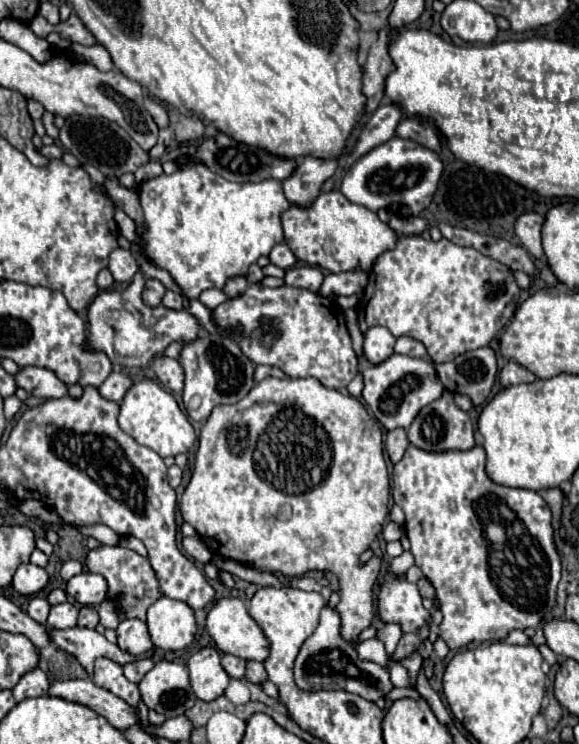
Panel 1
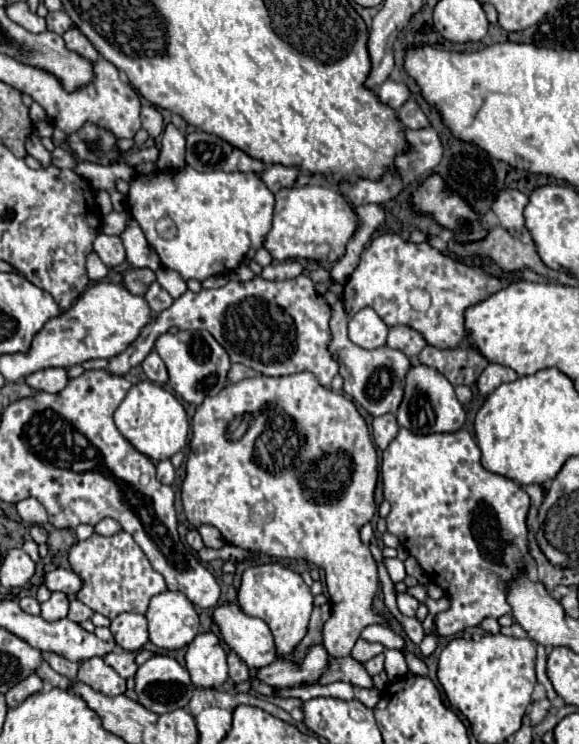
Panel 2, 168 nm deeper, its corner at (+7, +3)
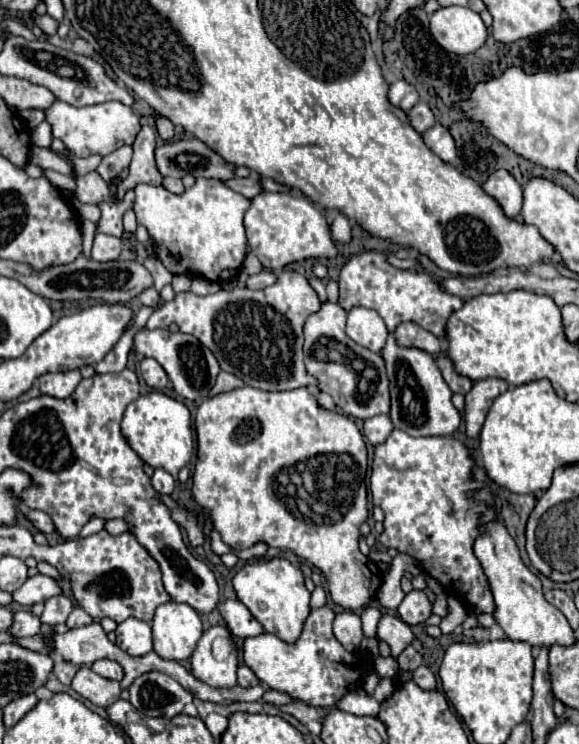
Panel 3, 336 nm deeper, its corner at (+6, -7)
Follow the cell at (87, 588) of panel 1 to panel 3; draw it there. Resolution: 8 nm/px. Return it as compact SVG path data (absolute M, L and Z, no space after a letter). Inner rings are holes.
M37 574L37 576L27 578L27 582L23 582L23 586L13 592L13 600L21 606L33 606L33 604L45 602L57 594L61 594L59 582L49 576Z

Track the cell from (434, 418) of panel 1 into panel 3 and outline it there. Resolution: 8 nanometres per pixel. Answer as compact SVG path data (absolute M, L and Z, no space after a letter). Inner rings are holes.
M389 332L387 342L381 350L381 356L387 366L387 378L391 382L391 422L395 428L405 430L411 436L447 436L453 434L461 416L451 404L451 390L443 382L439 368L435 366L435 356L419 348L399 346L395 334Z

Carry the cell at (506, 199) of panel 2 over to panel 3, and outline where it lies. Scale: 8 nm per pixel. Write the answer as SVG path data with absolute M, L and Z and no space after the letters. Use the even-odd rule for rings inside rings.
M495 170L483 184L483 190L493 196L503 212L509 218L517 218L519 210L521 210L521 202L523 202L523 188L519 186L519 182L513 178L511 172L507 170Z

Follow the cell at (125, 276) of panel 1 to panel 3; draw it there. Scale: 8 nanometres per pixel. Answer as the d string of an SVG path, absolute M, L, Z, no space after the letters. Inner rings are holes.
M103 232L95 234L95 242L93 242L93 250L91 250L91 258L97 262L109 262L109 260L117 260L123 248L123 240L117 236L109 236Z

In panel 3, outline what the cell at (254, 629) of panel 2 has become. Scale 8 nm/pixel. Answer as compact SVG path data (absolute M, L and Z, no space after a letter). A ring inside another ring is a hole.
M329 606L311 610L301 636L289 644L275 634L261 634L255 638L247 638L243 642L243 658L245 664L257 674L257 678L273 690L289 694L293 700L299 700L307 706L315 708L333 708L335 702L349 690L359 688L363 674L369 668L367 664L359 664L359 658L347 652L341 642L333 636L333 618L335 612Z

